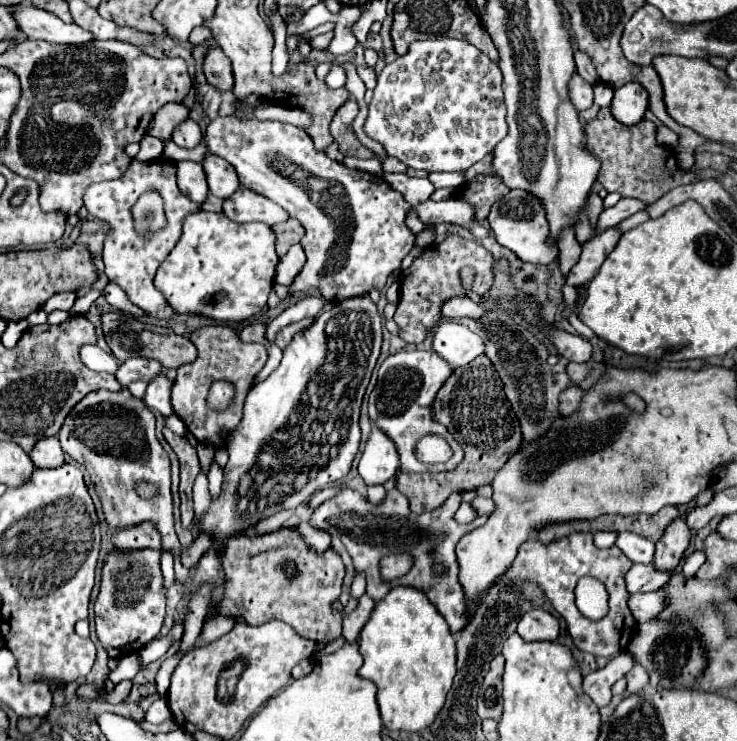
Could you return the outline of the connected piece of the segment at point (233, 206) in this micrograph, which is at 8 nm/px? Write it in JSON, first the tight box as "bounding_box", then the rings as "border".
{"bounding_box":[223,187,289,225],"border":[[[241,187],[223,203],[223,213],[235,223],[249,223],[249,221],[263,221],[267,225],[275,225],[287,221],[289,215],[277,203],[271,203],[259,193],[247,191]]]}

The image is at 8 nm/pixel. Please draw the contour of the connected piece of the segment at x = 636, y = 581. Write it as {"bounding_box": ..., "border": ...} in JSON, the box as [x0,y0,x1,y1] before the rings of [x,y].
{"bounding_box":[627,563,669,593],"border":[[[653,563],[649,565],[633,565],[627,575],[627,591],[629,593],[647,593],[647,591],[657,591],[669,581],[669,573],[657,571]]]}

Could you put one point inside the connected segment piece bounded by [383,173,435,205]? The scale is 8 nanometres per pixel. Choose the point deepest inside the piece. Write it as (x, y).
(415, 191)

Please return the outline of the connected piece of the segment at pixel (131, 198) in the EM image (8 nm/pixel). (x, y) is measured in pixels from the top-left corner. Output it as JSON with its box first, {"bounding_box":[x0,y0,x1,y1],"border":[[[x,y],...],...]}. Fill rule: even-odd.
{"bounding_box":[83,157,203,321],"border":[[[159,157],[153,161],[137,161],[131,159],[131,165],[127,171],[115,179],[115,181],[103,181],[87,187],[83,193],[83,203],[89,215],[105,221],[109,229],[105,231],[103,241],[103,263],[105,263],[105,275],[111,283],[117,283],[129,297],[129,301],[137,307],[141,307],[151,317],[161,317],[165,321],[171,321],[175,317],[173,309],[163,299],[163,293],[153,285],[157,267],[165,261],[165,257],[171,253],[171,249],[177,245],[181,237],[183,219],[191,213],[201,211],[203,205],[187,199],[175,181],[175,161]],[[145,191],[157,191],[163,197],[163,209],[165,209],[165,227],[151,235],[139,235],[133,225],[131,207],[137,203],[139,195]]]}

